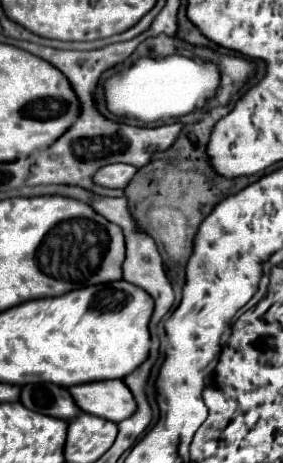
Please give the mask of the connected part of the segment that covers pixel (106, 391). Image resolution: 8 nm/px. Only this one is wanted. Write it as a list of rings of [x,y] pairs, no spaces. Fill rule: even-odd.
[[[119,379],[73,385],[69,391],[85,413],[103,417],[113,423],[121,423],[137,411],[137,403],[129,387]]]

